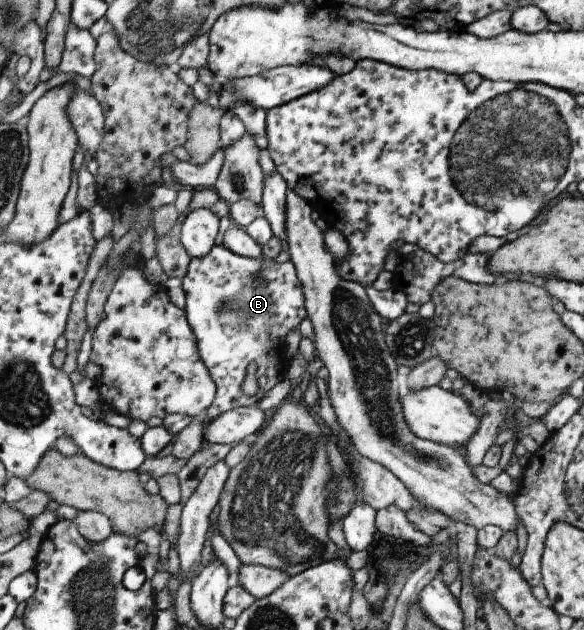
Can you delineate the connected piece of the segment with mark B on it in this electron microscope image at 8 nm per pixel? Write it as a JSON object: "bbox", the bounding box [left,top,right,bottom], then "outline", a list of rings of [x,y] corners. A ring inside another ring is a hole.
{"bbox":[183,243,308,429],"outline":[[[223,243],[214,245],[207,255],[193,258],[188,267],[187,275],[183,279],[183,290],[186,298],[184,310],[197,336],[201,357],[218,387],[216,400],[212,407],[208,409],[208,416],[204,423],[205,429],[210,421],[217,419],[225,412],[240,407],[257,406],[257,403],[265,397],[265,393],[277,381],[287,377],[292,357],[287,355],[285,337],[289,335],[291,329],[297,329],[301,325],[301,321],[308,317],[308,309],[296,265],[290,258],[248,258],[235,253]],[[209,301],[217,303],[217,309],[207,309]],[[250,361],[256,363],[258,367],[255,373],[258,390],[252,396],[245,395],[243,389],[241,389],[245,379],[247,379]]]}

